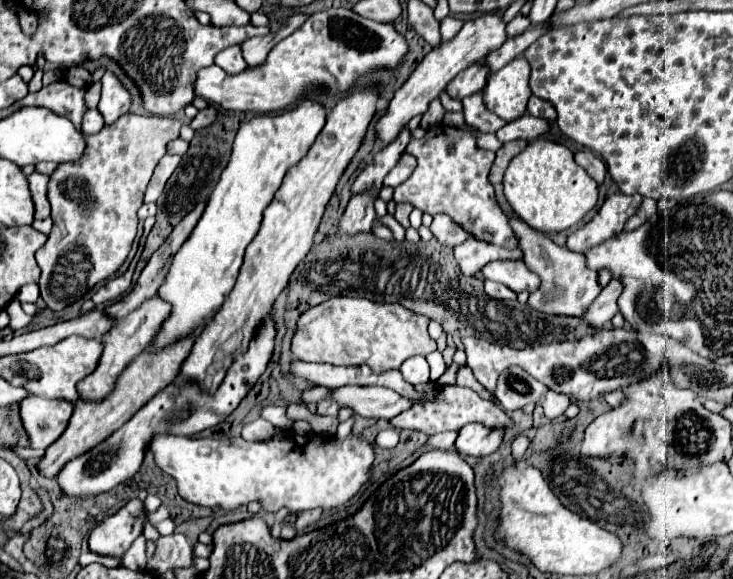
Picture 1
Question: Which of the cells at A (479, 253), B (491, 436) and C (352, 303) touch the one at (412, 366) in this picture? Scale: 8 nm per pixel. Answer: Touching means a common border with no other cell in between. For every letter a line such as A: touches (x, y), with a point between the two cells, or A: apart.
A: apart
B: apart
C: touches (410, 357)

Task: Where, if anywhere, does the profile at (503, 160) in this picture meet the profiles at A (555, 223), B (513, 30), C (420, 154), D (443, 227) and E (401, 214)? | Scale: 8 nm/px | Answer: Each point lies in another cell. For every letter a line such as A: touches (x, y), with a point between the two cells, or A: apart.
A: touches (512, 159)
B: apart
C: touches (489, 172)
D: apart
E: apart

